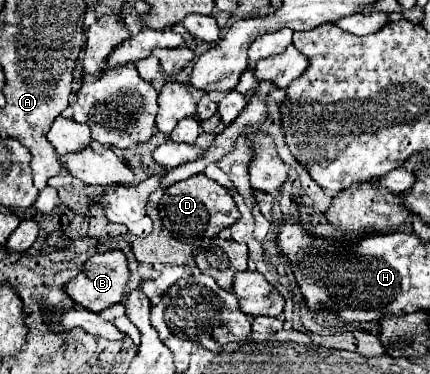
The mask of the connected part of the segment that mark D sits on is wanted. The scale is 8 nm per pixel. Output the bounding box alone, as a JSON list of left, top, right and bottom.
[158,174,240,246]

